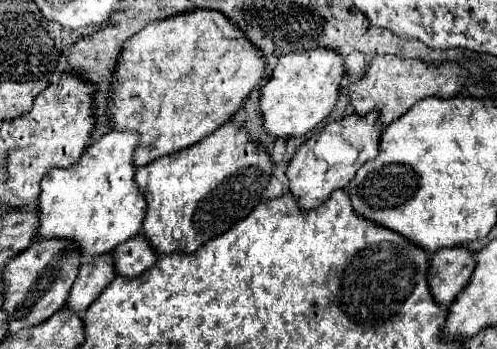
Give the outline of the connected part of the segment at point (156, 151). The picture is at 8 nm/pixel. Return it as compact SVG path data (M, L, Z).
M200 9L192 11L192 15L176 15L176 19L148 23L148 27L124 43L112 73L116 77L116 85L110 91L114 107L108 111L112 127L116 131L134 131L140 135L132 163L134 167L144 167L158 157L202 141L206 135L228 123L244 105L250 91L260 83L264 75L264 57L230 19L218 11Z

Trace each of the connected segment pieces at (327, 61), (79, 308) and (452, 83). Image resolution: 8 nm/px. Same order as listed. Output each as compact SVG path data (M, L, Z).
M316 49L316 51L302 51L302 53L290 53L280 57L276 69L272 71L272 77L268 83L260 89L260 113L264 117L264 131L276 139L292 139L300 137L308 131L312 131L322 119L326 119L332 111L332 107L338 101L340 83L344 79L344 59L328 49Z
M110 253L96 259L96 263L88 263L88 267L80 267L80 273L70 289L64 309L70 309L74 313L82 313L104 291L104 287L108 283L112 283L114 277L116 275L114 275Z
M382 55L370 61L364 77L354 81L348 89L348 101L356 115L364 117L370 111L376 111L378 123L390 125L400 115L404 115L414 103L426 97L450 99L464 85L464 69L454 63L444 63L442 67L432 67L420 59L396 59L394 55Z

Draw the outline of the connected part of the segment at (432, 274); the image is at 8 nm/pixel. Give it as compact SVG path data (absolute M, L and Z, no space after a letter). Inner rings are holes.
M466 247L440 249L432 255L426 281L434 301L440 307L446 309L466 287L474 265L474 255Z

